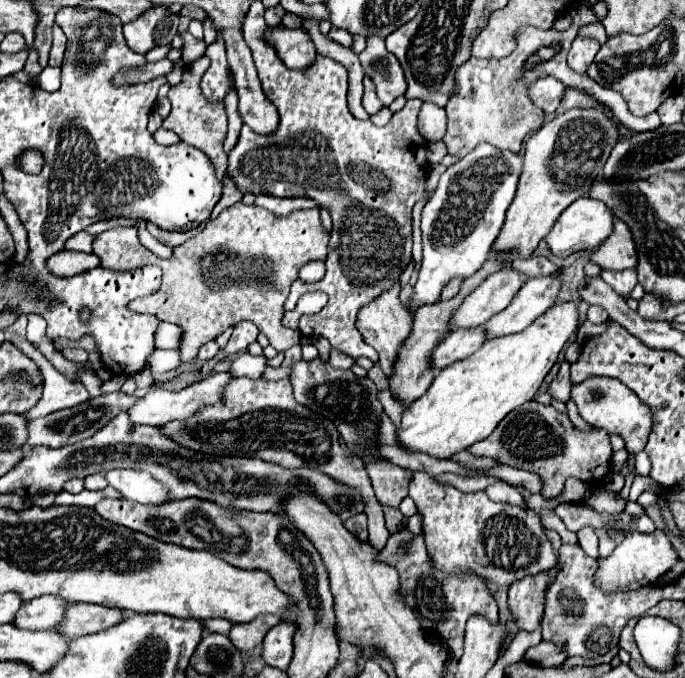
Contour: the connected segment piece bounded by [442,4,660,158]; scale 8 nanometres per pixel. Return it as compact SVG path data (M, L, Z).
M576 4L570 10L570 16L572 16L572 26L568 30L556 32L554 28L536 30L532 26L522 26L516 32L516 48L510 56L502 60L480 60L472 56L468 62L464 62L458 68L456 90L446 106L448 132L442 138L442 142L448 148L448 154L456 158L464 158L478 142L488 142L500 150L520 152L524 138L536 132L544 124L544 112L536 108L526 96L526 86L530 86L536 78L542 78L542 76L553 76L568 87L592 94L602 104L606 104L610 110L614 110L614 114L618 114L622 124L626 124L634 132L648 132L660 126L660 118L656 112L642 116L642 118L632 116L620 94L608 88L600 88L586 74L578 74L566 64L566 54L570 50L570 44L578 36L578 30L586 24L600 22L596 14L592 12L592 8L586 4Z

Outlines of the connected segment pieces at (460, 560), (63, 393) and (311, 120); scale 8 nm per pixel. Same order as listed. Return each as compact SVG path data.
M416 472L414 480L410 482L410 498L414 500L418 512L422 514L422 534L428 548L428 556L434 568L442 570L448 576L464 576L476 574L488 582L498 586L510 586L520 578L540 574L544 570L552 570L558 564L558 556L544 534L544 524L540 514L522 506L504 504L490 500L484 492L464 494L450 484L439 483L434 476L425 472Z
M15 335L13 343L26 356L36 362L36 366L40 368L40 372L44 376L44 394L42 394L40 402L36 402L36 406L32 410L24 412L24 418L34 420L34 418L40 418L40 416L48 416L48 414L52 414L56 410L72 408L72 406L78 406L80 402L86 400L86 388L80 382L72 382L72 380L64 378L48 362L48 358L28 342L26 337Z
M254 2L244 18L242 34L244 34L244 42L252 50L258 78L262 82L262 90L278 110L280 124L278 124L278 130L268 136L262 136L256 132L244 132L244 150L250 150L250 180L236 176L238 172L242 172L240 168L236 170L228 168L228 174L236 178L238 188L244 194L252 192L252 194L270 194L270 196L306 196L316 200L322 208L330 212L334 226L330 232L326 274L322 280L312 284L300 279L294 281L290 296L286 300L286 310L294 310L298 298L306 292L312 292L312 290L326 292L330 300L318 314L300 316L300 332L304 336L324 336L340 352L352 358L366 356L372 360L372 364L376 364L378 362L376 350L372 350L372 346L368 346L362 340L354 322L360 306L372 302L376 296L388 290L400 278L402 270L412 258L412 206L424 196L424 186L426 186L426 170L424 170L426 146L416 126L418 110L422 102L408 100L404 110L396 112L394 118L384 128L378 128L372 122L356 120L346 106L346 92L348 92L346 68L340 62L320 54L306 70L286 68L284 62L274 52L274 48L268 46L260 36L266 30L266 22L262 14L264 14L262 2Z

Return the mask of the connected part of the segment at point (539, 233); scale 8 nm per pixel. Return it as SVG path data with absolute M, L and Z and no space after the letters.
M602 106L596 110L566 110L564 114L556 116L548 124L544 124L528 142L524 148L524 168L520 174L516 196L508 208L504 226L492 246L494 254L516 254L518 258L528 258L536 250L538 242L552 230L558 216L578 198L588 196L594 180L602 174L604 162L608 160L612 148L618 142L618 130L612 120L608 120L602 112Z

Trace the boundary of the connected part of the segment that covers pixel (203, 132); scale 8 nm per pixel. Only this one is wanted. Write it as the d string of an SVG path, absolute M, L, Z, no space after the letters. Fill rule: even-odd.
M202 56L202 58L198 58L196 62L188 64L184 68L182 82L172 86L170 92L168 92L168 100L172 102L172 112L164 120L162 126L166 130L176 132L182 142L188 142L190 146L194 146L194 148L202 150L204 154L208 154L208 158L212 160L212 164L216 168L216 174L218 174L220 182L222 182L226 166L228 166L228 156L222 150L222 142L226 138L226 112L224 112L224 102L208 102L204 98L202 90L200 90L200 80L202 80L204 72L208 70L208 66L210 66L208 56Z

